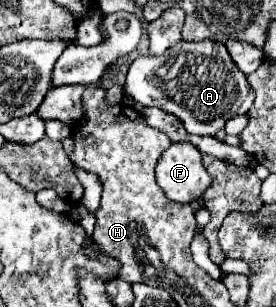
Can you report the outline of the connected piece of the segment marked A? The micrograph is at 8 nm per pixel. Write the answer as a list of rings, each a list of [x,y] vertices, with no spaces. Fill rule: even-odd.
[[[178,41],[162,55],[138,57],[128,69],[124,95],[174,113],[194,135],[216,135],[228,119],[246,113],[254,101],[246,75],[234,65],[226,47],[214,41]]]

